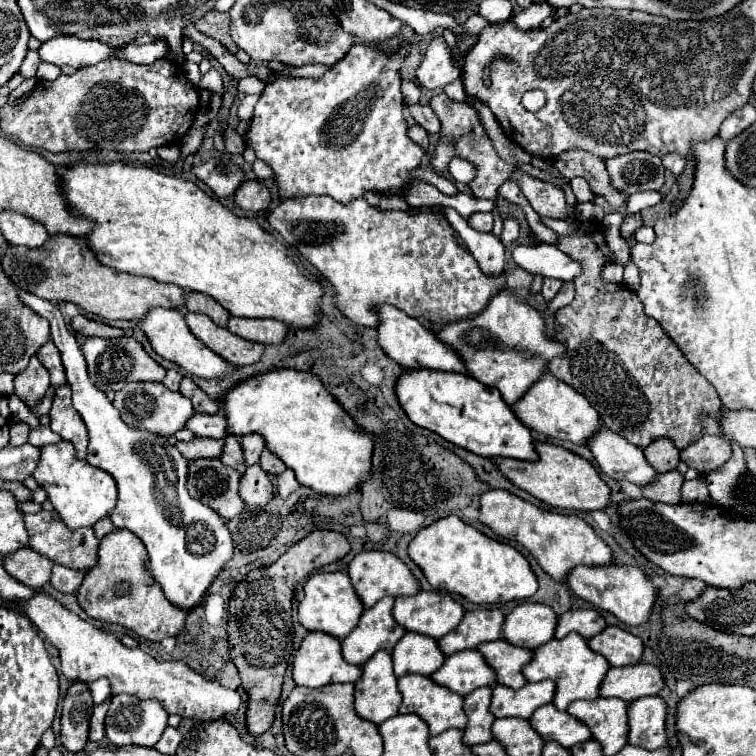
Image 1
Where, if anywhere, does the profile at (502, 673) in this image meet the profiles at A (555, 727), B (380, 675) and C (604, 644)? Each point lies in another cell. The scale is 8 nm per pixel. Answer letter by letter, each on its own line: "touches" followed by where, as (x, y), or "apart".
A: apart
B: apart
C: apart

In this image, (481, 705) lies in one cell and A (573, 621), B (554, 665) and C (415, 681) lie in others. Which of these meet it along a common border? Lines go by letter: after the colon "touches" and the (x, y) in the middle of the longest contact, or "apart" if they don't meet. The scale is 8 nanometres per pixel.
A: apart
B: apart
C: touches (464, 712)

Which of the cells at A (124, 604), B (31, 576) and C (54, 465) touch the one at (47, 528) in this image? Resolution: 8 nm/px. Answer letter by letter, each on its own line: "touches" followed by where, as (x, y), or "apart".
A: touches (96, 557)
B: touches (40, 554)
C: touches (67, 525)

